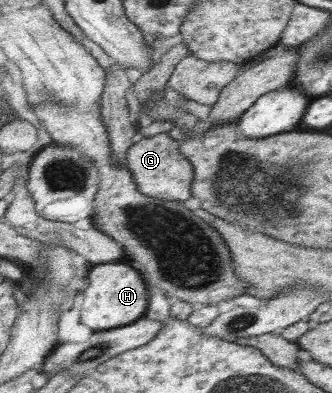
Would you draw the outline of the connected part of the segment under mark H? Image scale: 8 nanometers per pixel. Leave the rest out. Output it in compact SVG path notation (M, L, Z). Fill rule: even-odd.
M129 261L100 263L90 271L90 284L80 305L81 322L92 330L125 327L142 319L149 311L150 288L138 268Z

